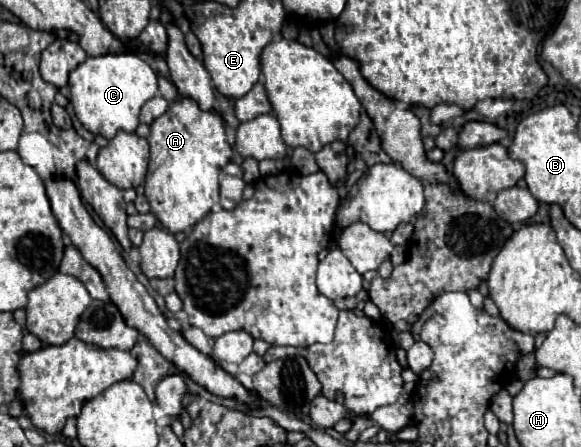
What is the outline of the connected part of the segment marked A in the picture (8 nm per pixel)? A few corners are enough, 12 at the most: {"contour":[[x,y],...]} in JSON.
{"contour":[[178,99],[152,123],[144,195],[187,233],[233,154],[219,113]]}

